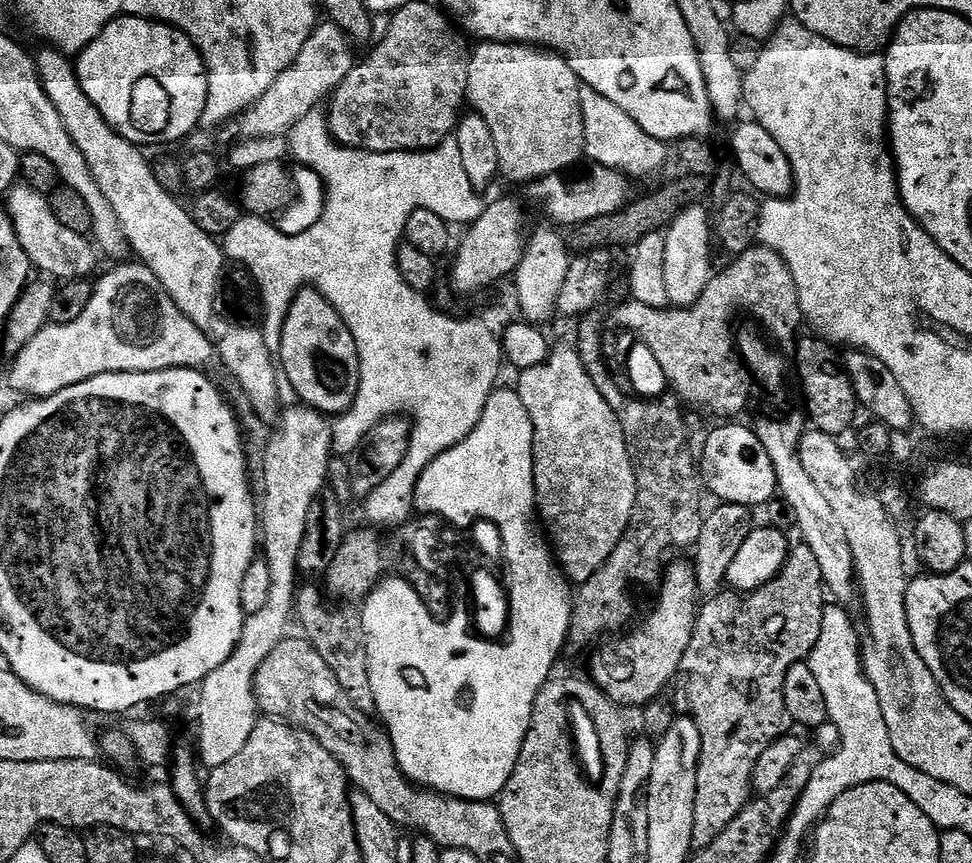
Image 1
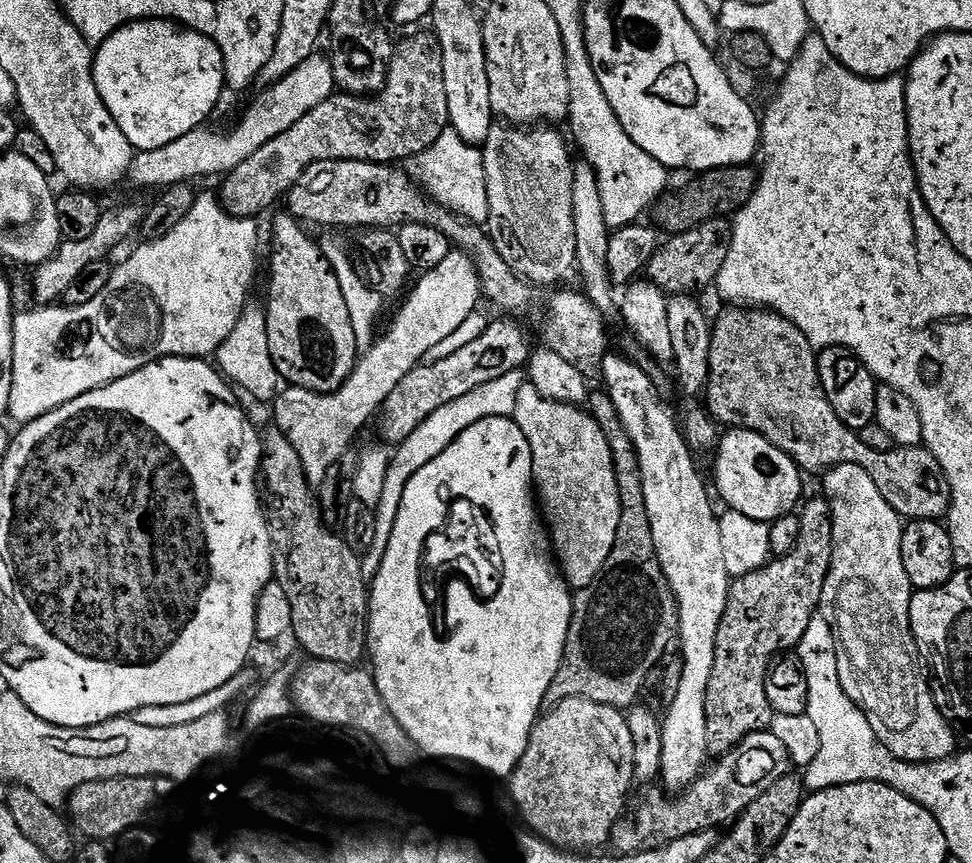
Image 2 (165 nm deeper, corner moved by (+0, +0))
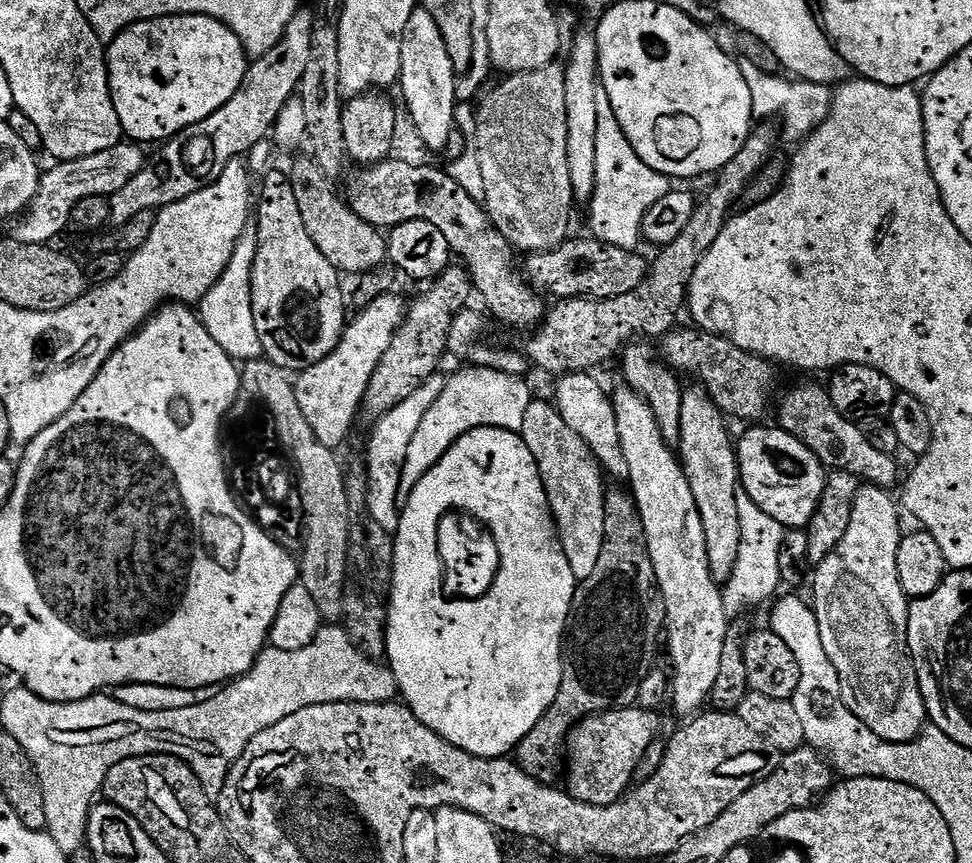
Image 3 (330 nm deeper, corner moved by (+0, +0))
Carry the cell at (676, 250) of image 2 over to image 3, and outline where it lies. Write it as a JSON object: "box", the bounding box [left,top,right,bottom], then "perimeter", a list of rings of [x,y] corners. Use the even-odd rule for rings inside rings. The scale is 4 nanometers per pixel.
{"box":[523,238,650,300],"perimeter":[[[569,238],[550,252],[529,255],[523,272],[527,283],[560,300],[618,298],[618,294],[630,294],[630,290],[638,290],[638,286],[642,286],[650,271],[647,259],[644,261],[642,257],[635,256],[635,251],[622,246],[603,244],[595,238],[587,239]]]}

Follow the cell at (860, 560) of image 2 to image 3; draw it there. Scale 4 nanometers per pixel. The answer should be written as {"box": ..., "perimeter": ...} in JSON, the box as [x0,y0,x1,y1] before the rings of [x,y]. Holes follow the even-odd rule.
{"box":[810,486,928,744],"perimeter":[[[862,486],[858,490],[854,500],[854,514],[850,514],[850,526],[842,542],[838,542],[836,549],[825,560],[815,565],[810,580],[811,599],[818,618],[818,630],[822,634],[822,646],[830,662],[834,662],[834,670],[838,670],[842,702],[867,728],[874,730],[878,738],[895,744],[908,744],[923,733],[928,711],[918,686],[912,656],[908,652],[910,597],[902,590],[902,582],[898,582],[902,512],[897,501],[895,504],[888,496],[891,495],[885,489],[875,486]]]}

